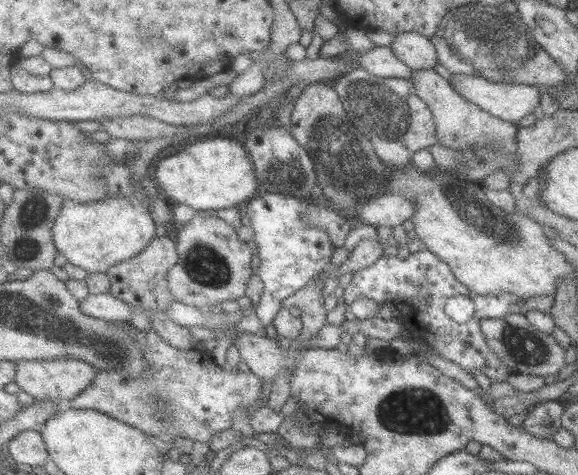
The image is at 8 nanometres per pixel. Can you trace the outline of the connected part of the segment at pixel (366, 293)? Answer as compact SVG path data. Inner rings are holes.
M421 247L419 251L405 258L383 255L369 268L357 271L351 285L344 290L344 304L350 306L361 297L371 298L379 304L393 303L401 311L399 321L413 340L428 343L434 353L457 364L467 374L474 377L474 372L479 370L493 384L506 382L506 378L513 373L487 346L477 322L481 319L495 320L505 318L508 314L519 314L519 308L526 300L517 298L515 294L481 296L472 292L453 275L450 264L441 260L434 252ZM456 295L467 296L474 303L474 313L463 324L451 320L446 313L447 303Z

